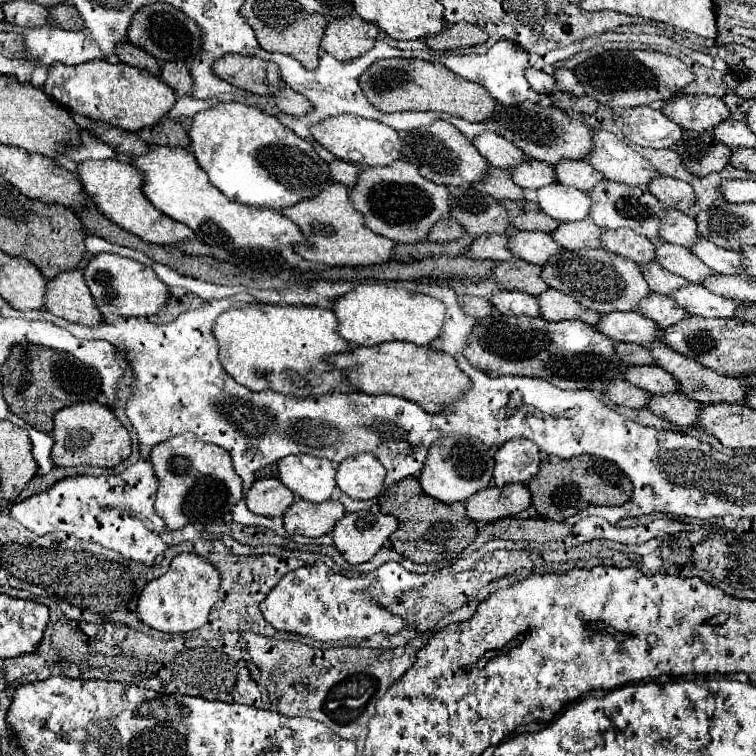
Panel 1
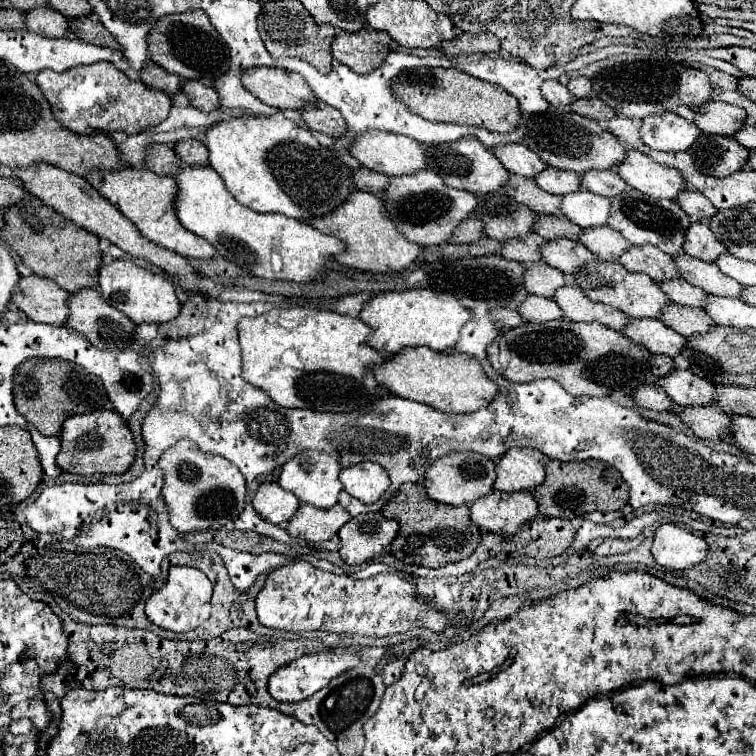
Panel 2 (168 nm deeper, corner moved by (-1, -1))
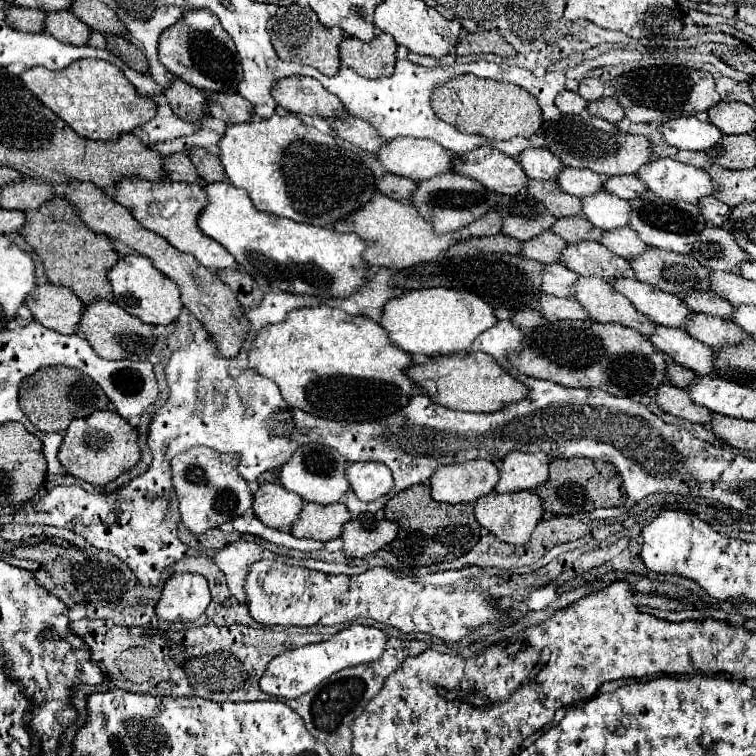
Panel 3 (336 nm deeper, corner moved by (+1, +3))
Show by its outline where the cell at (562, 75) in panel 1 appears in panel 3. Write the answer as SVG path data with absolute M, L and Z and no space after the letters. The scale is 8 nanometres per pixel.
M583 78L581 82L579 82L579 96L583 96L587 102L591 102L591 100L599 100L601 96L603 96L603 90L605 90L605 86L603 86L603 82L599 82L597 78Z

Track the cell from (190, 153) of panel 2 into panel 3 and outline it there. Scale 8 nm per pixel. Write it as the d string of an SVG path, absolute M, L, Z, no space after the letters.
M191 148L189 152L189 158L193 162L193 166L197 168L199 176L205 180L205 182L219 182L219 180L225 180L225 172L223 172L223 166L219 162L219 158L215 154L209 154L207 150L203 148Z

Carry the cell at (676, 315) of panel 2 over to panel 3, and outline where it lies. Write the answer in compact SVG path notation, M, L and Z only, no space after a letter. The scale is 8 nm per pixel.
M689 314L689 320L685 322L685 330L697 338L699 342L711 346L711 348L721 348L721 346L731 346L747 338L747 334L731 320L723 320L717 316L707 316L707 314Z

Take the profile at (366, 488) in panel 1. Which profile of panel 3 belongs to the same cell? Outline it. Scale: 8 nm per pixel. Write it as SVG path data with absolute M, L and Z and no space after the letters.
M377 462L349 464L345 478L349 480L351 490L357 494L361 502L373 502L393 488L391 470L385 464Z

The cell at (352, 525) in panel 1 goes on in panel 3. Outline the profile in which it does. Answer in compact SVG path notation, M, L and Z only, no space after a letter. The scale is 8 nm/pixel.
M359 514L343 526L343 552L347 558L365 558L385 544L393 542L397 536L397 524L385 518L377 518L375 514Z

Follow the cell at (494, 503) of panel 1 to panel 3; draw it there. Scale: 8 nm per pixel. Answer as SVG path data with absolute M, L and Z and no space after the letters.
M523 490L523 492L511 492L511 494L499 494L499 492L489 492L487 496L481 496L475 502L475 518L477 522L487 528L491 534L501 538L507 544L517 544L525 546L531 538L531 532L535 530L537 522L543 516L541 500L537 498L535 492Z

